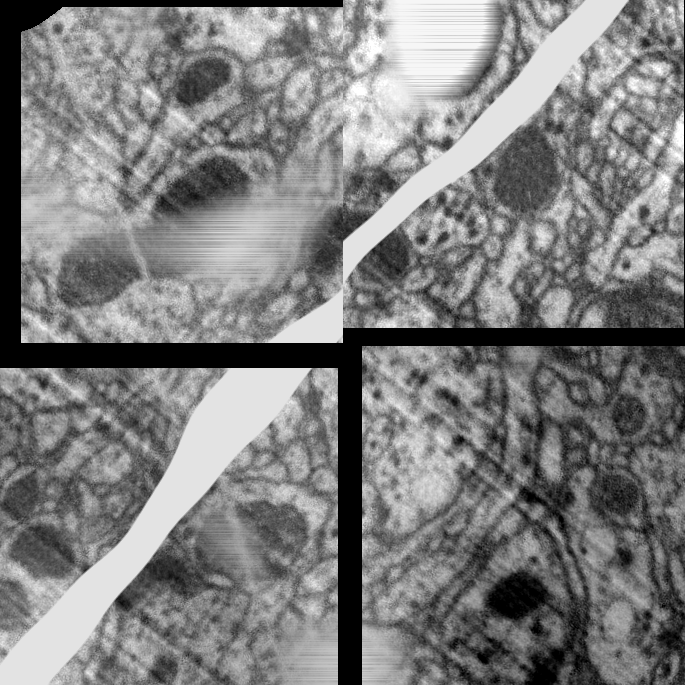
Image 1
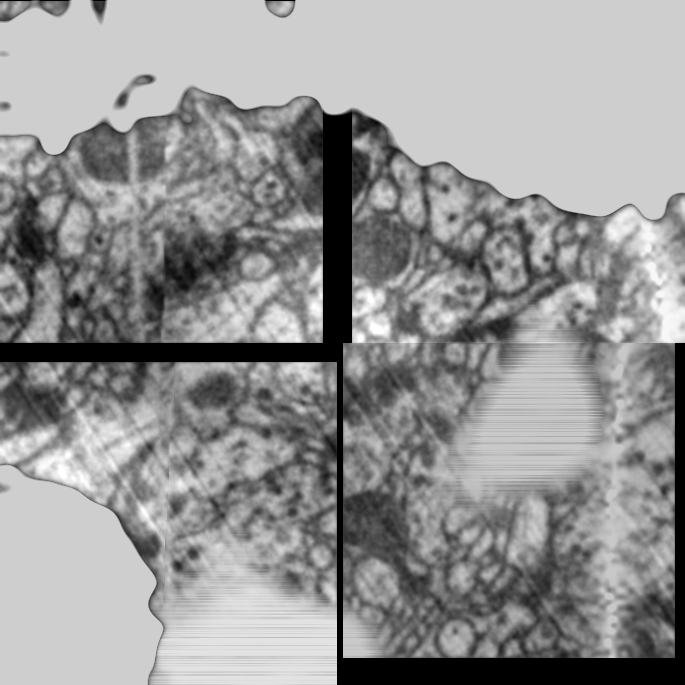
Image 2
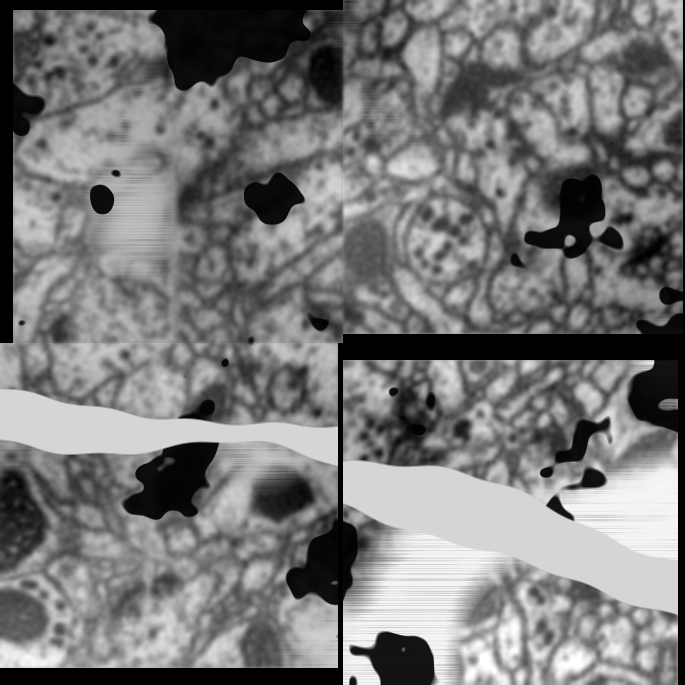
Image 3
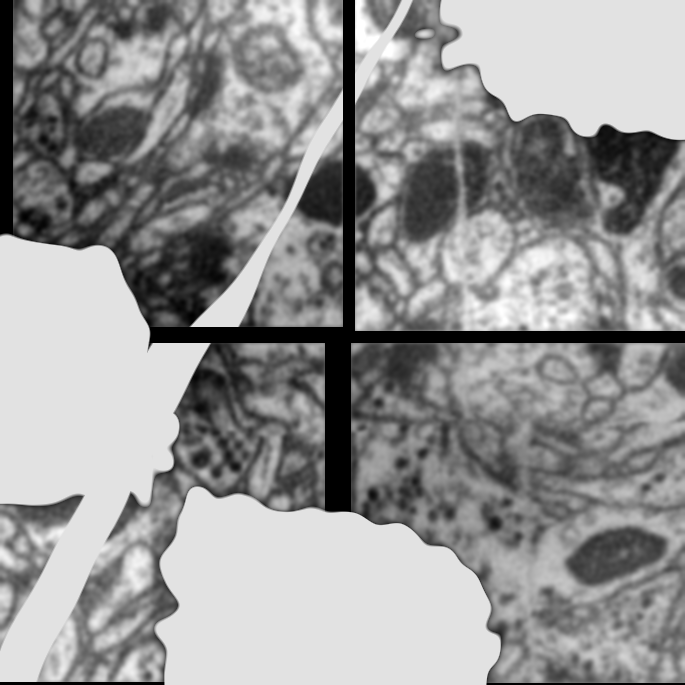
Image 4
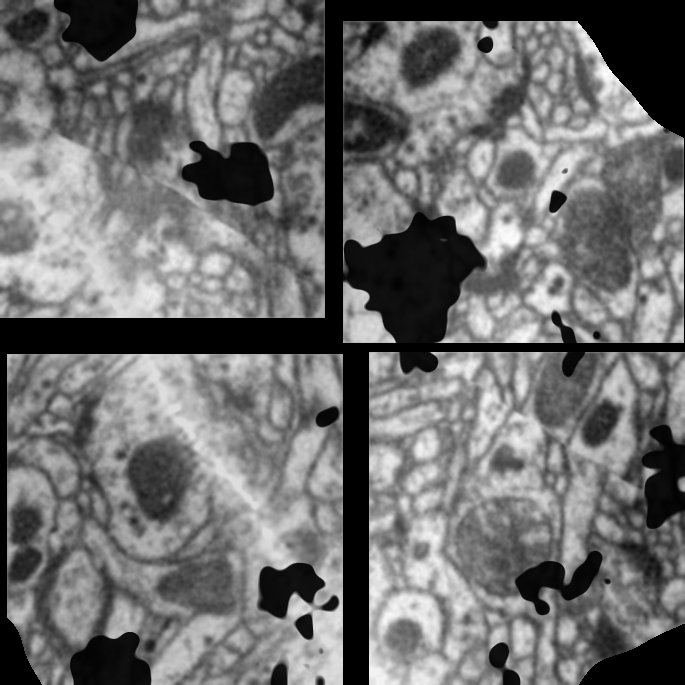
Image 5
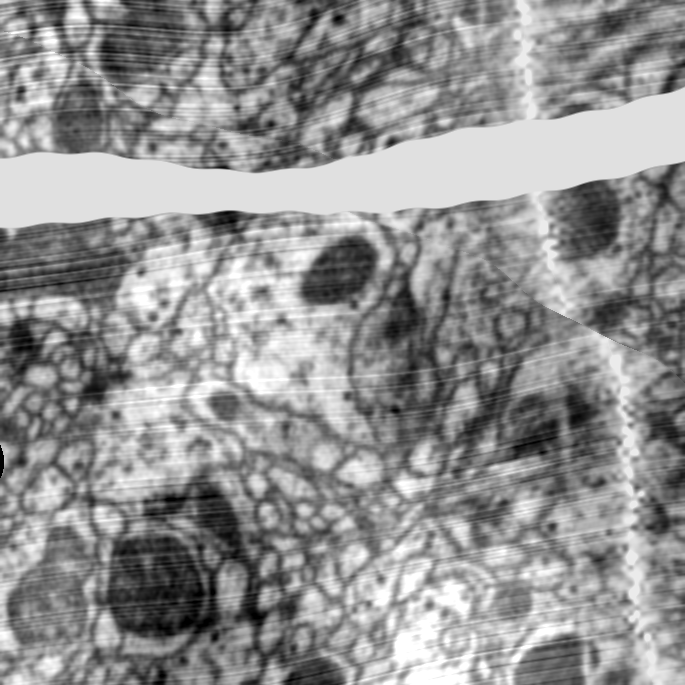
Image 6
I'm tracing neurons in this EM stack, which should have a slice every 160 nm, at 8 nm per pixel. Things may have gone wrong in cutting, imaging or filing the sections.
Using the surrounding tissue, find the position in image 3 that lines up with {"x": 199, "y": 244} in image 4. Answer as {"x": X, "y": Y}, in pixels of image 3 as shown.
{"x": 401, "y": 431}

